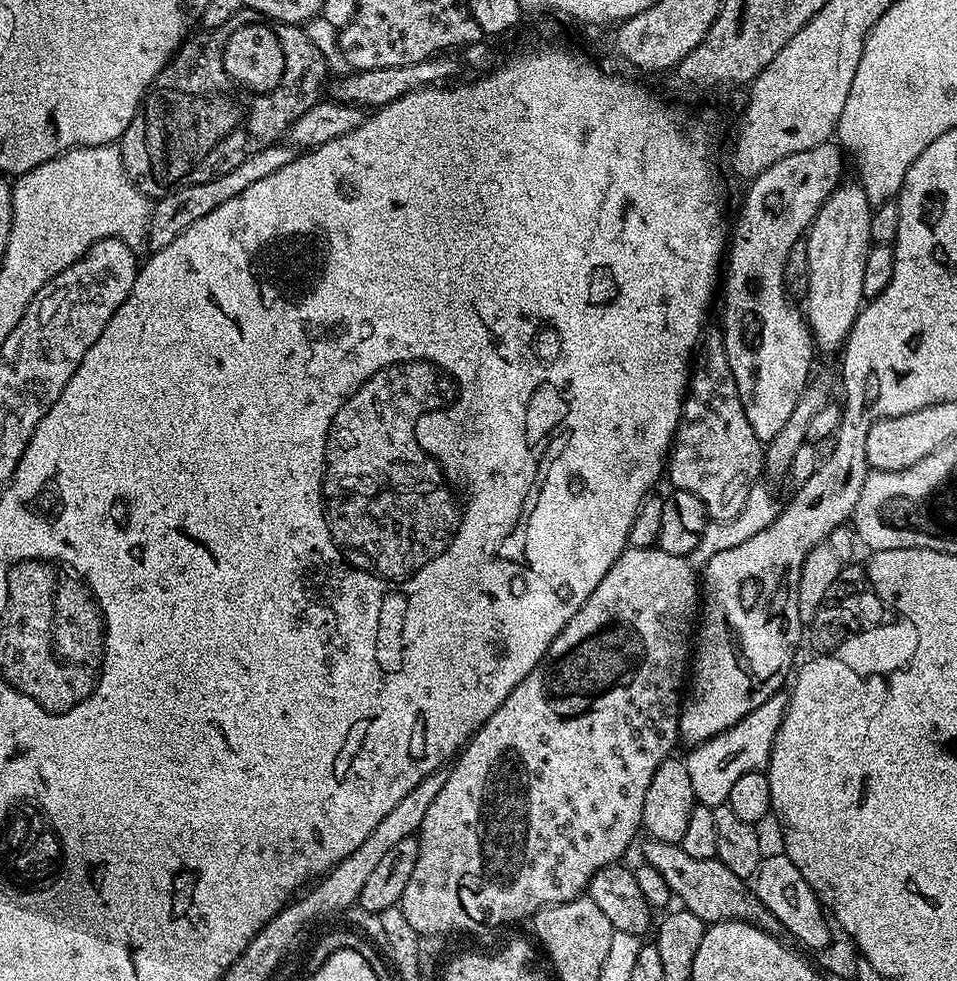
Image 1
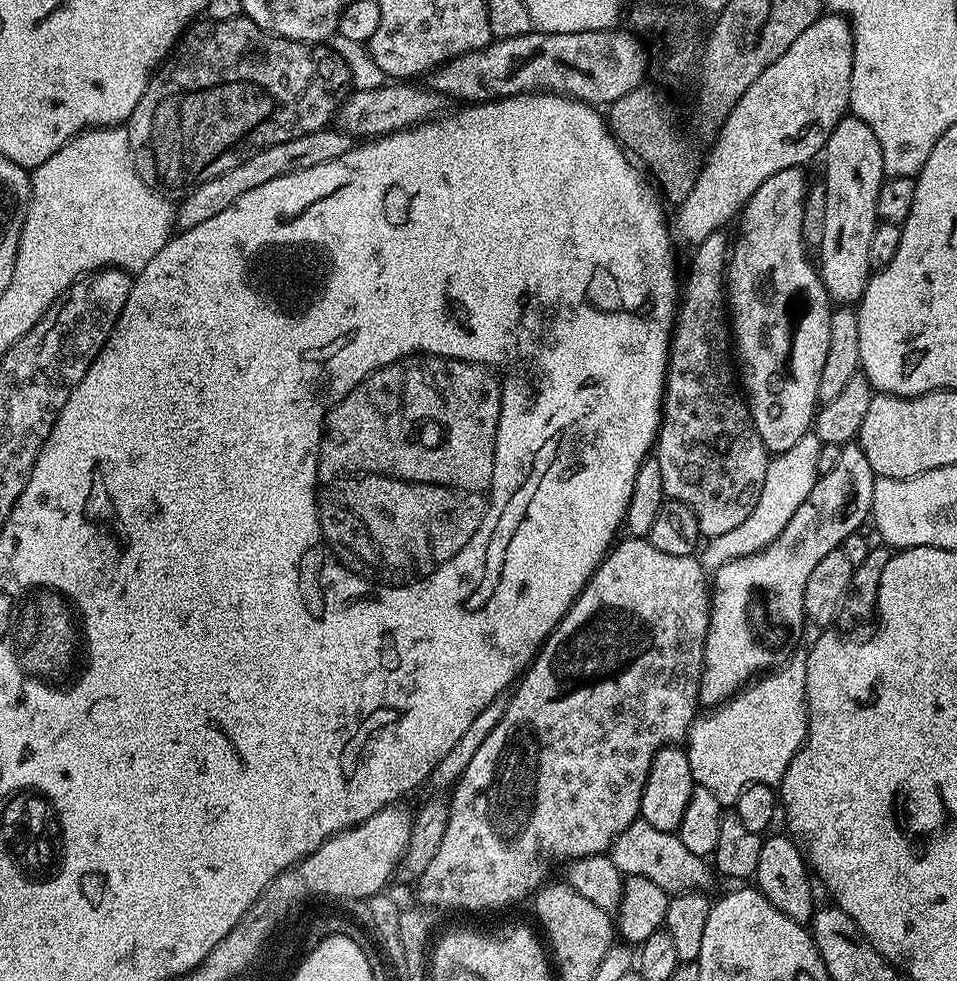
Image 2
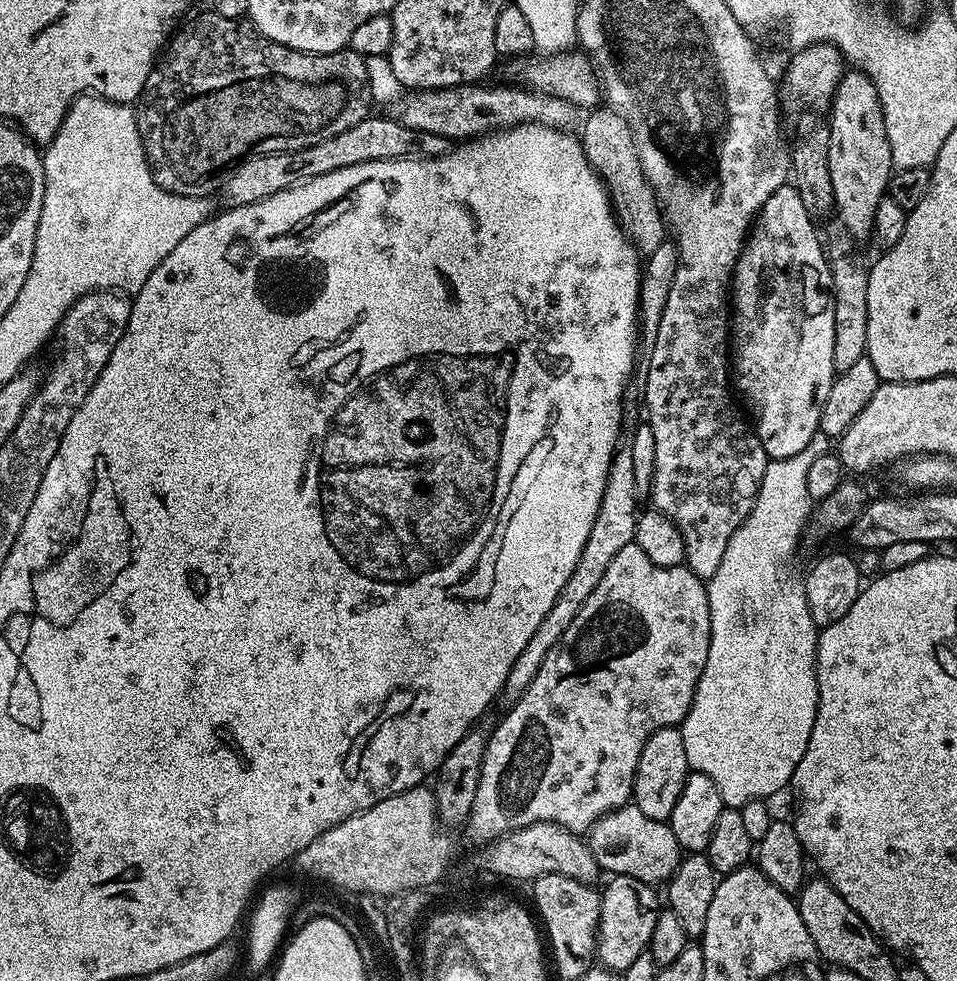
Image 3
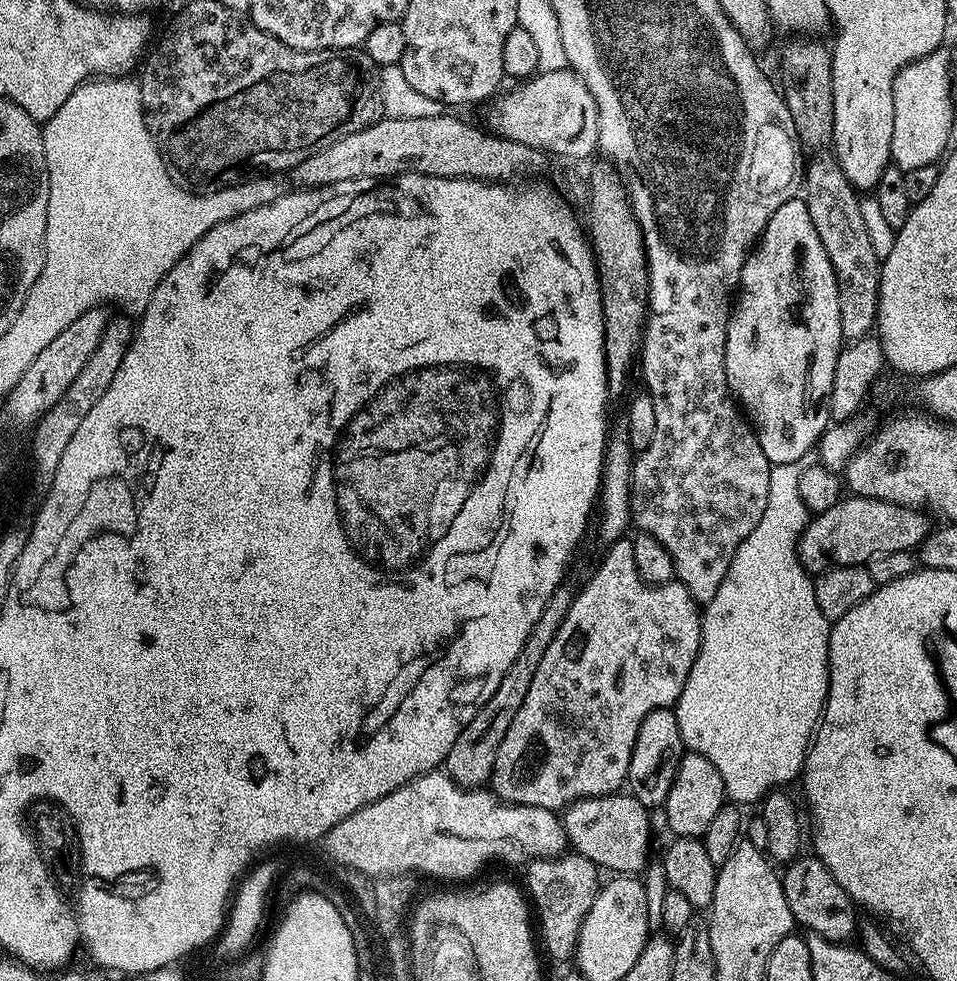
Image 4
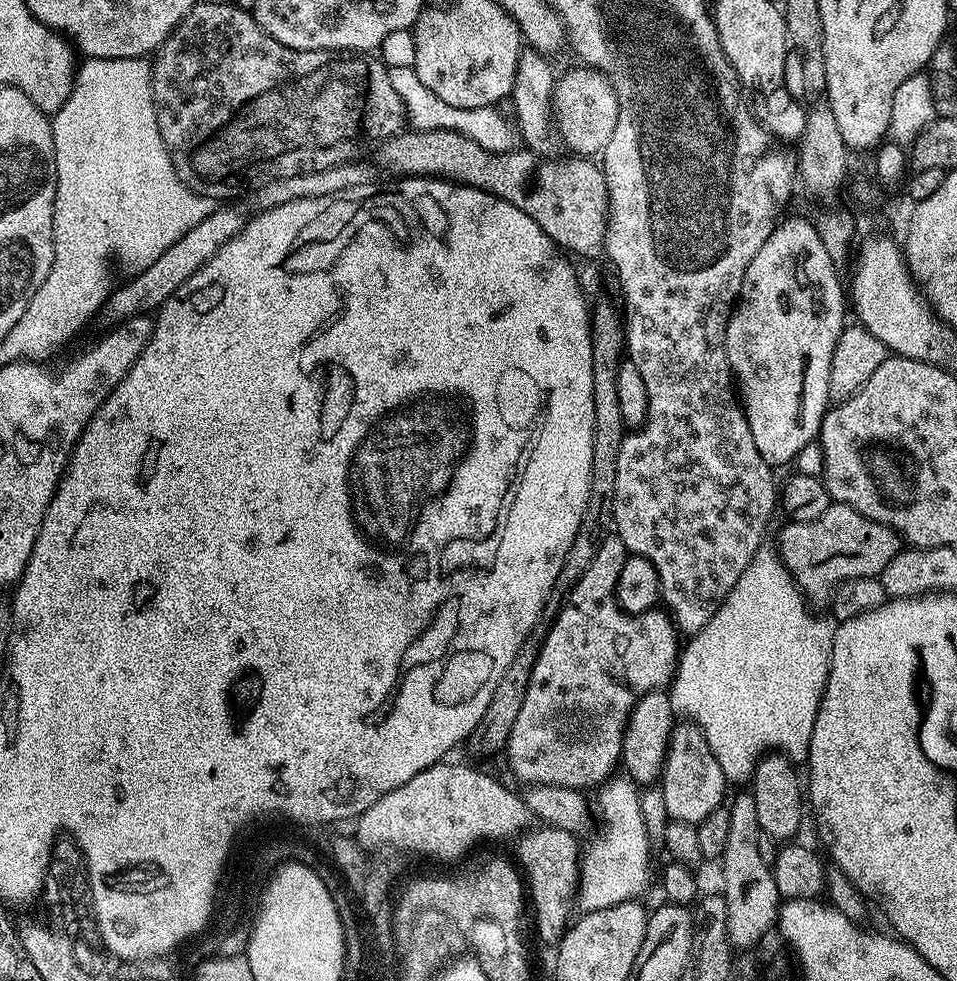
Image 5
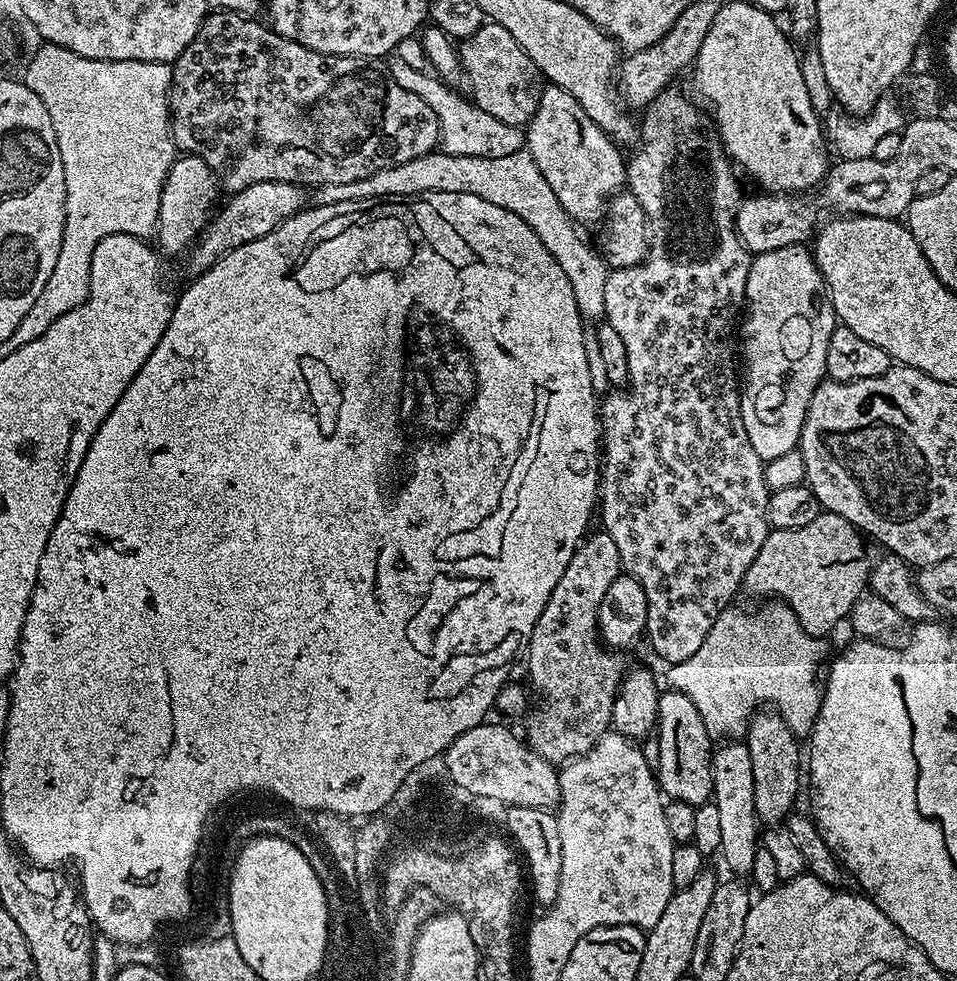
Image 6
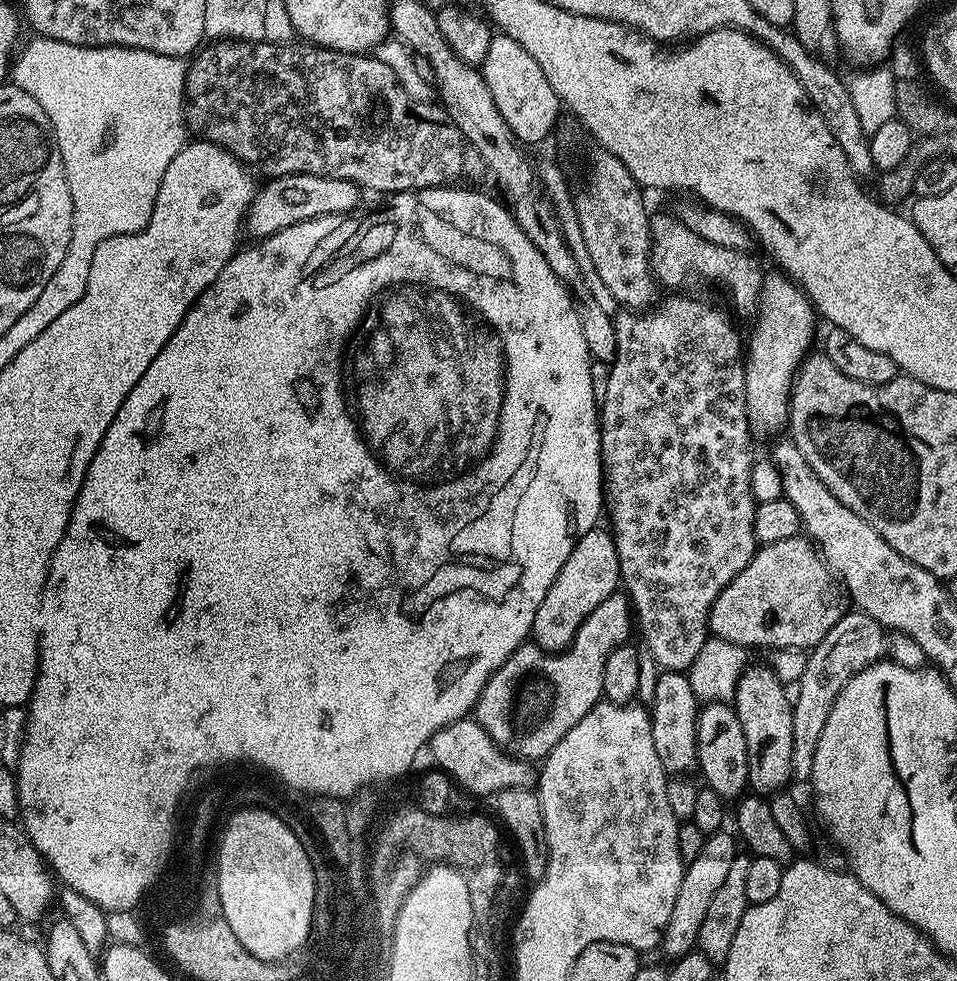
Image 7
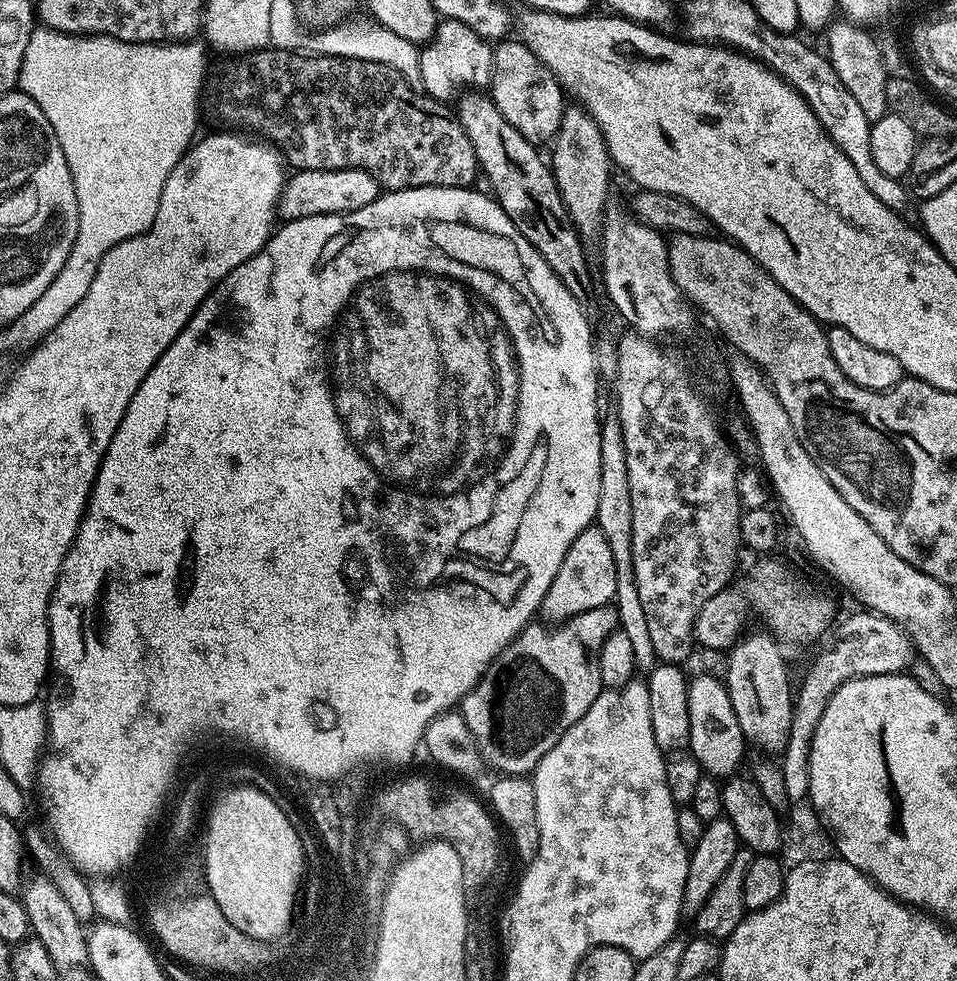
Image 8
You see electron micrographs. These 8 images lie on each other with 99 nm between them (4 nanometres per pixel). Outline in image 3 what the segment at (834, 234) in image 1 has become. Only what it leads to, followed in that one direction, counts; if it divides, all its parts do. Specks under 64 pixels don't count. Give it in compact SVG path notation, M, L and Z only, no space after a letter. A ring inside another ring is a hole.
M859 70L845 71L832 99L826 123L830 130L830 186L834 186L834 216L836 214L840 219L839 227L849 236L857 241L867 241L872 235L874 210L878 210L878 202L886 199L888 179L894 171L878 90L868 76Z

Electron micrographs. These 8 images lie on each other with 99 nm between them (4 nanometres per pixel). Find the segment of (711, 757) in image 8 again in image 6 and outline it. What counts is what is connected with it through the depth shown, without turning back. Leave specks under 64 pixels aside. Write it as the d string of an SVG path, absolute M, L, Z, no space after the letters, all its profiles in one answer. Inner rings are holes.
M724 742L713 751L712 773L714 774L714 786L712 787L711 803L718 806L720 816L722 846L719 859L724 859L724 864L729 868L729 873L744 878L749 875L754 866L754 854L762 840L762 825L758 814L754 810L754 770L750 766L750 750L744 742Z

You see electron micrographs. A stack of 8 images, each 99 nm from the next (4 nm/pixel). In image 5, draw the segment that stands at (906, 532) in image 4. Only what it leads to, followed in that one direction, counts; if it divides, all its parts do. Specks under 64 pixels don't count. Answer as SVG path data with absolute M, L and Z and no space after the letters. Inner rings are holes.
M835 502L822 518L814 518L814 522L788 522L785 525L775 547L780 561L813 605L827 605L836 595L836 589L848 580L879 577L880 572L886 570L886 562L890 562L902 547L900 535L893 528L882 526L882 522L874 522L866 518L866 514L858 514L858 510Z

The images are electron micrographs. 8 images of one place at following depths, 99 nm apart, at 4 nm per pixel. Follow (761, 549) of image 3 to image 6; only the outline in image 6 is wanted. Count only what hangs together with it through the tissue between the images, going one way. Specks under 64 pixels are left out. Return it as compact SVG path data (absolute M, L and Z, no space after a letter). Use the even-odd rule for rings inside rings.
M761 604L764 605L753 612L743 612L737 606L725 608L714 626L710 626L710 634L706 634L706 642L698 646L698 651L690 654L686 662L678 662L667 669L667 687L673 692L686 694L686 698L698 706L698 714L702 714L702 722L706 722L706 730L713 741L724 742L729 738L743 737L748 730L748 721L761 706L774 706L798 738L807 737L816 725L822 699L822 684L816 679L819 676L821 679L820 663L828 652L825 641L819 636L806 634L789 604Z

